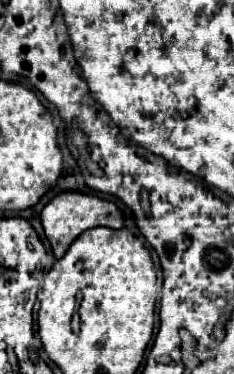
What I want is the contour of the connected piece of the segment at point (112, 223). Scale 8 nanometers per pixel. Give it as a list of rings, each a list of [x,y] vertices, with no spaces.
[[[62,192],[56,198],[52,198],[44,206],[44,210],[40,214],[40,220],[42,220],[44,234],[46,234],[46,238],[52,246],[54,258],[62,258],[66,254],[66,250],[70,248],[70,244],[84,230],[90,230],[90,228],[96,228],[96,226],[106,226],[106,228],[118,230],[124,224],[124,218],[122,218],[122,214],[120,214],[120,210],[114,202],[96,198],[96,196],[88,196],[88,194],[80,194],[80,192]]]

